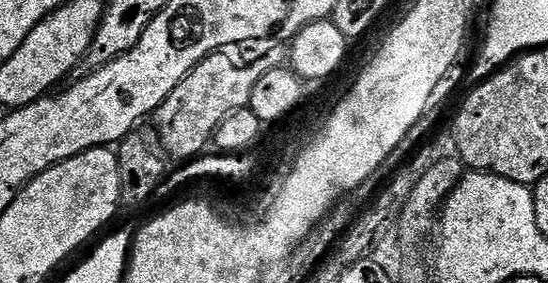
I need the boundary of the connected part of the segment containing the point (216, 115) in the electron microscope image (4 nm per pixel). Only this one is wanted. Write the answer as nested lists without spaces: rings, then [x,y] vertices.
[[[285,45],[268,47],[247,66],[230,66],[228,55],[226,52],[210,54],[190,71],[190,75],[158,107],[156,129],[163,151],[171,159],[193,160],[199,157],[211,145],[218,125],[232,112],[249,107],[252,88],[272,69],[285,67],[288,62]]]

